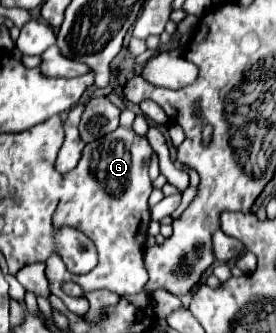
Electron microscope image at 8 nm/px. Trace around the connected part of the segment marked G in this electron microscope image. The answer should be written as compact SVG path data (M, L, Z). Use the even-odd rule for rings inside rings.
M119 126L111 134L89 142L83 150L79 164L63 174L63 196L53 214L55 226L71 226L83 230L97 246L99 262L87 274L71 274L59 254L51 254L47 260L47 278L51 282L51 294L59 296L67 308L75 314L85 314L89 302L81 296L69 296L63 292L65 282L79 284L85 292L107 288L119 296L131 296L145 290L147 270L143 266L143 248L149 226L149 194L153 182L149 178L151 144L145 136L135 134L133 128Z

